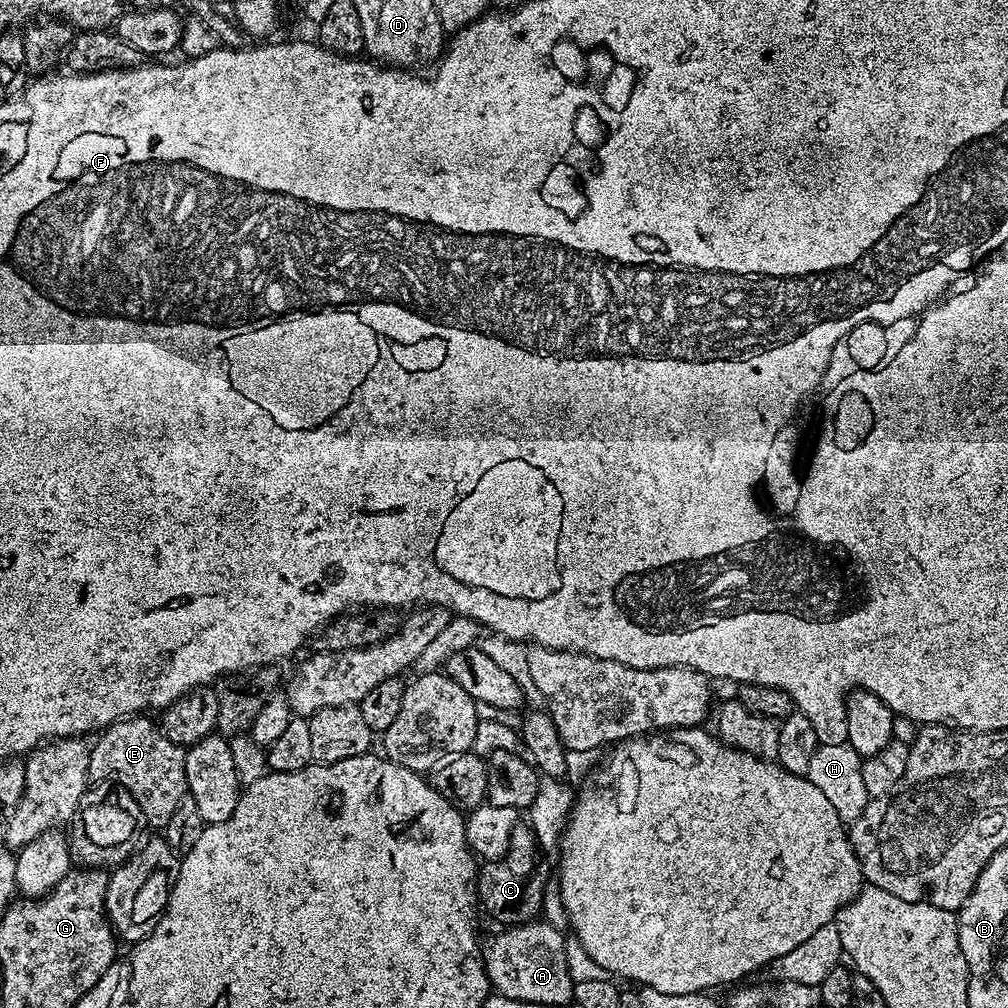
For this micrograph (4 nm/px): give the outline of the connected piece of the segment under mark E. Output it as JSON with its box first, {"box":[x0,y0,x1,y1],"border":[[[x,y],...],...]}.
{"box":[88,714,187,823],"border":[[[137,714],[131,718],[115,720],[111,726],[103,729],[95,737],[96,745],[93,743],[90,748],[88,778],[90,780],[117,780],[128,785],[128,788],[136,793],[137,800],[143,804],[148,816],[152,817],[156,823],[160,823],[167,820],[169,812],[172,812],[172,808],[175,807],[176,800],[182,802],[182,798],[187,793],[185,749],[168,738],[161,729],[156,729],[147,720],[148,718],[147,715]]]}

